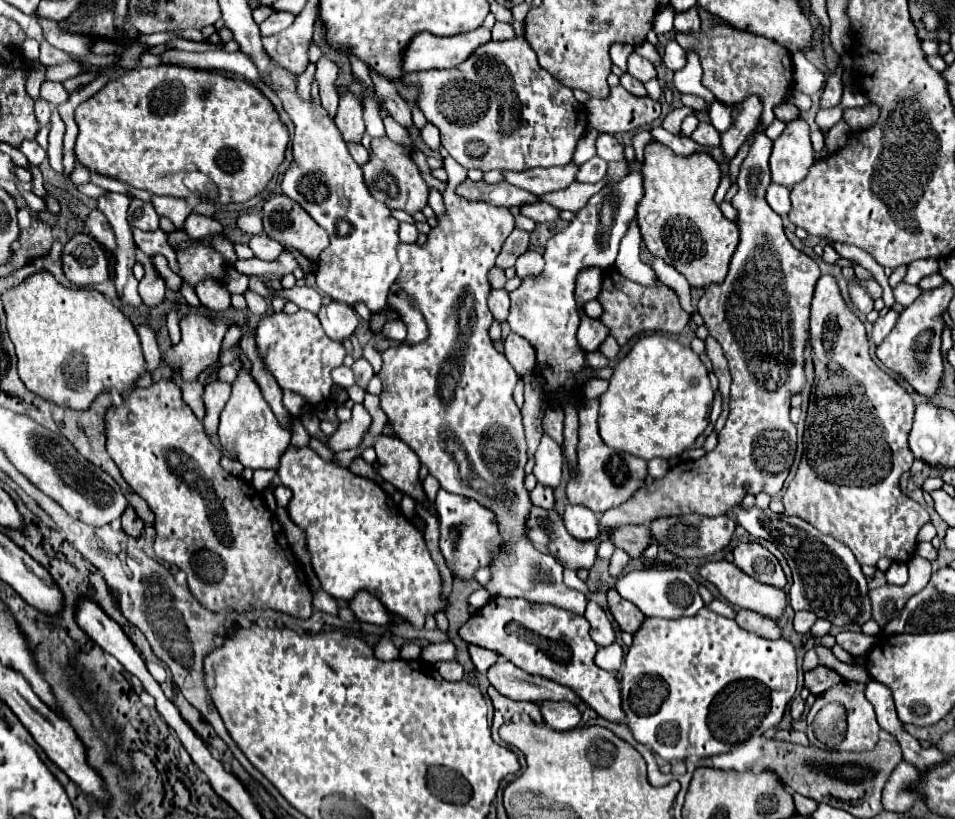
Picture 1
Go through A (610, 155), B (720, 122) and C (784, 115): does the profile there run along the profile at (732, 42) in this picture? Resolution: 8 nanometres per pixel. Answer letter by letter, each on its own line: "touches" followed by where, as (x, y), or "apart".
A: apart
B: touches (723, 102)
C: touches (776, 105)

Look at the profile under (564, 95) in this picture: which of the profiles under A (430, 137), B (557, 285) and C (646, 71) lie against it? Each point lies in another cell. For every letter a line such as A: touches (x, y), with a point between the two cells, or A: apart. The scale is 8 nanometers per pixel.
A: touches (437, 131)
B: apart
C: apart

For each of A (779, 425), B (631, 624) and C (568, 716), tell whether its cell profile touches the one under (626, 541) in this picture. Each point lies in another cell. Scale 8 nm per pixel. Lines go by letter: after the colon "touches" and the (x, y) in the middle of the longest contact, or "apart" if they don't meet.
A: touches (629, 524)
B: apart
C: apart

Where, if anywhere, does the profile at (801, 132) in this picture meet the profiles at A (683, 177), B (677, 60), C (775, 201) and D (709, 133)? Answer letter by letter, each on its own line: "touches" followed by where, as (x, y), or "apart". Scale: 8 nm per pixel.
A: apart
B: apart
C: touches (781, 184)
D: apart

